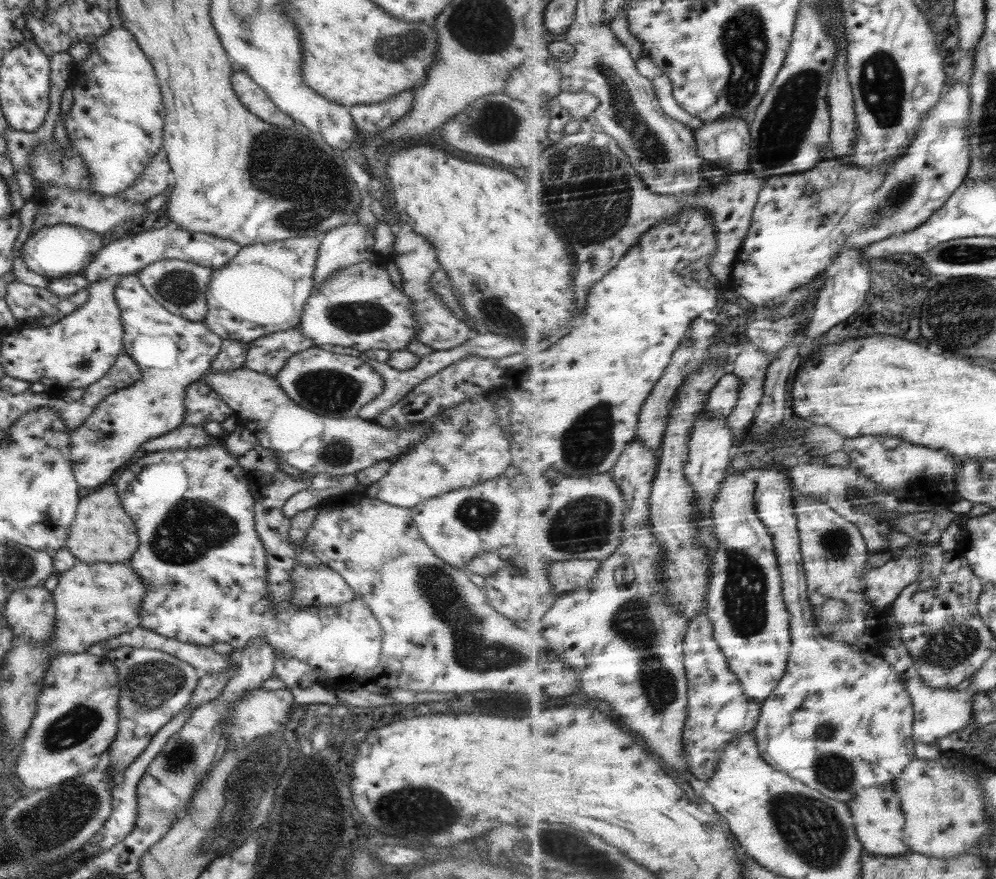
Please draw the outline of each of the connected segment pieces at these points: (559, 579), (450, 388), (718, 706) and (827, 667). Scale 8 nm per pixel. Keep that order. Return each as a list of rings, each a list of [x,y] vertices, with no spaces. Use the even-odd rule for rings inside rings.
[[[604,560],[556,561],[550,567],[550,578],[558,593],[569,593],[592,583],[602,565]]]
[[[466,355],[466,358],[462,358],[458,360],[458,362],[455,362],[452,365],[447,366],[446,368],[440,370],[440,372],[436,373],[433,377],[430,376],[430,378],[427,378],[424,383],[421,383],[419,386],[416,386],[416,388],[412,390],[412,393],[409,393],[407,397],[402,398],[402,401],[399,401],[396,405],[391,406],[389,410],[386,410],[386,413],[379,415],[374,421],[369,421],[369,422],[375,422],[375,424],[379,423],[381,426],[388,427],[390,429],[404,429],[408,426],[415,426],[416,424],[419,424],[424,420],[431,420],[432,418],[434,418],[434,416],[438,414],[443,414],[446,410],[450,410],[450,408],[455,408],[455,406],[458,405],[459,403],[465,402],[466,400],[471,400],[473,397],[476,397],[477,395],[482,395],[485,391],[488,392],[490,389],[493,388],[499,389],[503,382],[502,376],[504,376],[505,369],[498,368],[496,366],[496,363],[497,360],[495,359],[479,357],[476,355]]]
[[[702,614],[691,621],[691,626],[685,643],[685,659],[691,686],[690,704],[688,704],[688,722],[684,745],[686,755],[690,759],[690,771],[698,779],[708,782],[716,777],[716,769],[720,763],[720,757],[724,755],[724,749],[738,736],[738,732],[728,736],[728,732],[722,732],[716,728],[716,716],[728,704],[730,700],[738,698],[745,693],[742,681],[738,674],[734,674],[727,655],[722,646],[716,640],[714,623],[708,614]]]
[[[781,464],[762,469],[757,488],[759,516],[774,535],[776,552],[779,554],[784,596],[792,613],[794,638],[788,672],[761,708],[761,719],[755,730],[758,746],[762,757],[772,763],[772,766],[791,774],[795,779],[807,782],[830,798],[848,803],[864,789],[892,784],[915,760],[916,748],[912,746],[916,720],[914,699],[902,675],[883,655],[856,650],[850,642],[834,640],[830,638],[831,635],[814,634],[814,628],[818,626],[818,615],[810,602],[808,570],[805,568],[801,547],[802,534],[795,505],[796,488],[790,474],[786,473]]]

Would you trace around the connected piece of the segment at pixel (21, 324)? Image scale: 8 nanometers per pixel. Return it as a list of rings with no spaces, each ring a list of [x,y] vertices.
[[[19,281],[6,286],[6,300],[18,325],[11,329],[36,328],[54,325],[60,319],[80,308],[89,297],[86,288],[66,297],[59,297],[50,288],[36,287]]]

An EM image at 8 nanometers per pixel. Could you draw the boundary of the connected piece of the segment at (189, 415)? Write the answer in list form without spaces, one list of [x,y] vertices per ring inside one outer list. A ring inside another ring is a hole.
[[[202,380],[187,387],[185,405],[182,426],[203,426],[206,422],[222,423],[234,415],[213,388]]]

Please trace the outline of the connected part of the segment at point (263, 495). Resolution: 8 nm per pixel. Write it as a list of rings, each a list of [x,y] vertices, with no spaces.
[[[236,427],[234,431],[227,433],[225,441],[229,454],[236,458],[238,464],[244,469],[254,497],[255,530],[258,531],[258,537],[262,539],[262,546],[266,549],[266,581],[270,587],[270,597],[274,601],[288,601],[292,596],[290,578],[296,568],[296,557],[299,552],[294,546],[297,533],[292,527],[291,520],[282,513],[282,506],[290,496],[308,488],[312,483],[313,475],[301,472],[301,478],[297,480],[285,473],[277,463],[274,452],[262,447],[255,434],[244,427]]]

